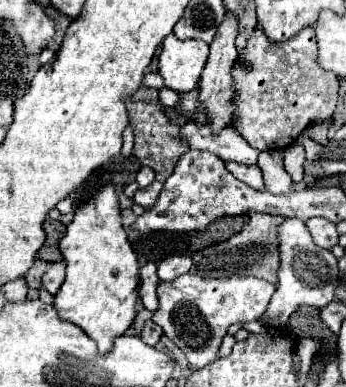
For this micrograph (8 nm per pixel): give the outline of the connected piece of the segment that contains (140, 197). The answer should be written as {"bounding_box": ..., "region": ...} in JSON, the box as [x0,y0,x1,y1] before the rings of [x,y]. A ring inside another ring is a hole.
{"bounding_box":[133,180,163,208],"region":[[[155,180],[155,182],[153,182],[151,186],[147,186],[145,190],[137,190],[133,202],[135,202],[135,204],[141,204],[141,206],[145,206],[145,208],[149,208],[149,206],[153,206],[153,204],[157,202],[161,188],[163,188],[163,184]]]}

